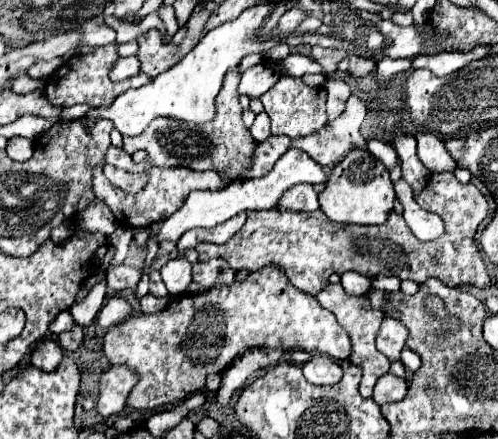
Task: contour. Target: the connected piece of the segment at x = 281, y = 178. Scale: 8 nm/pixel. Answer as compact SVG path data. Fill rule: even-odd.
M290 149L286 151L286 155L282 155L276 165L272 167L272 171L260 179L244 179L244 181L234 181L230 187L224 187L222 191L192 191L186 199L186 203L174 213L170 215L158 233L158 243L168 239L168 241L178 241L182 237L182 233L186 233L188 229L194 227L216 227L218 223L224 223L226 219L234 217L240 211L252 211L252 209L274 209L278 199L282 197L282 193L286 189L290 189L292 185L298 183L326 183L328 175L324 173L324 169L314 163L304 151L298 149Z

